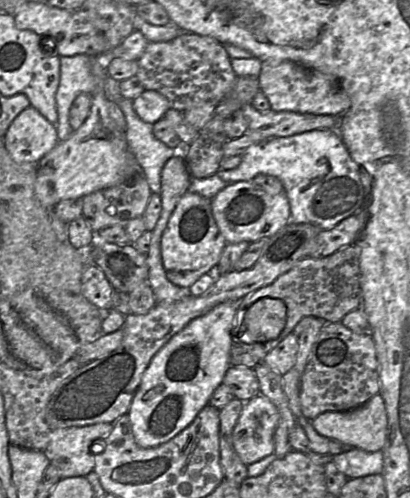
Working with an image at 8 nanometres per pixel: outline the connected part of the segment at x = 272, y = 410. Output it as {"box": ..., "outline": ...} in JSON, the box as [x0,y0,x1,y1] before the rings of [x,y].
{"box":[232,394,277,466],"outline":[[[258,394],[244,403],[232,435],[233,447],[247,466],[275,453],[277,407]]]}

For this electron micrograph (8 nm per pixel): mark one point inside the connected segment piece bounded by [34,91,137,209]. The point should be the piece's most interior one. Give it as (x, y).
(89, 160)

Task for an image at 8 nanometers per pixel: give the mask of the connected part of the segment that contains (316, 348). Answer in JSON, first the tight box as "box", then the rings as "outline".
{"box":[300,322,380,420],"outline":[[[327,322],[314,343],[300,376],[303,416],[313,420],[327,411],[350,411],[365,404],[380,391],[379,363],[370,334],[358,334],[340,322]]]}

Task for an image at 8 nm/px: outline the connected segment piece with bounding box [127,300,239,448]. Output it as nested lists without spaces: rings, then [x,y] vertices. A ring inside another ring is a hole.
[[[239,300],[218,304],[206,314],[195,318],[174,335],[152,358],[144,371],[139,387],[132,399],[129,416],[136,443],[143,448],[159,446],[189,426],[197,414],[206,406],[231,366],[230,351],[233,344],[231,329]]]

